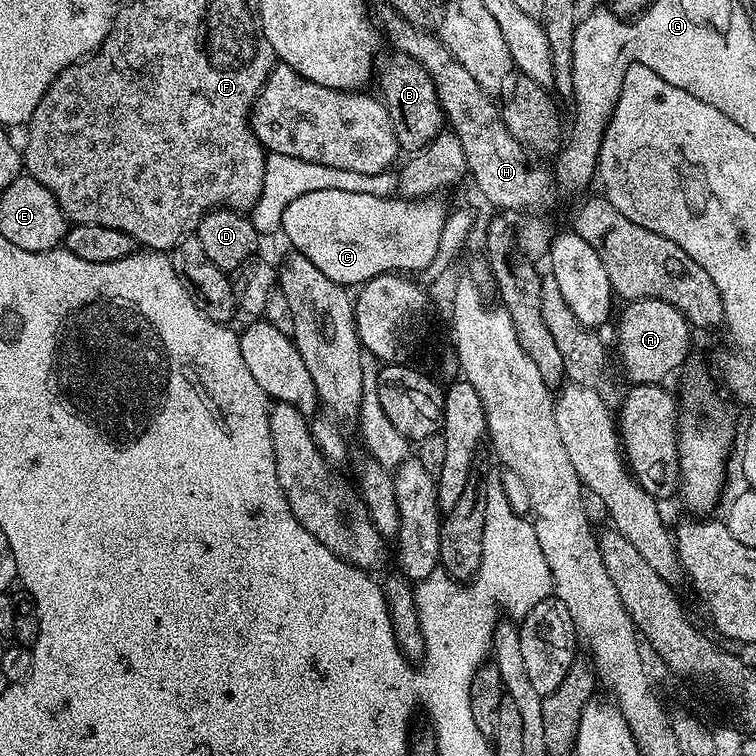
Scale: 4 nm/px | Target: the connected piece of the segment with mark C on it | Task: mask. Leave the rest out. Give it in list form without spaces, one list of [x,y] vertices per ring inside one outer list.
[[[314,190],[302,194],[302,198],[294,198],[294,202],[290,202],[290,206],[286,206],[286,210],[282,214],[282,222],[280,227],[283,235],[288,235],[292,242],[292,248],[302,253],[306,258],[310,258],[310,262],[314,262],[314,266],[318,266],[320,270],[328,278],[345,286],[361,286],[368,280],[374,279],[378,275],[384,273],[414,274],[412,272],[421,273],[425,268],[430,266],[434,258],[441,250],[441,240],[443,238],[443,224],[446,215],[446,207],[440,198],[393,198],[392,196],[375,196],[374,194],[350,194],[350,190]]]

